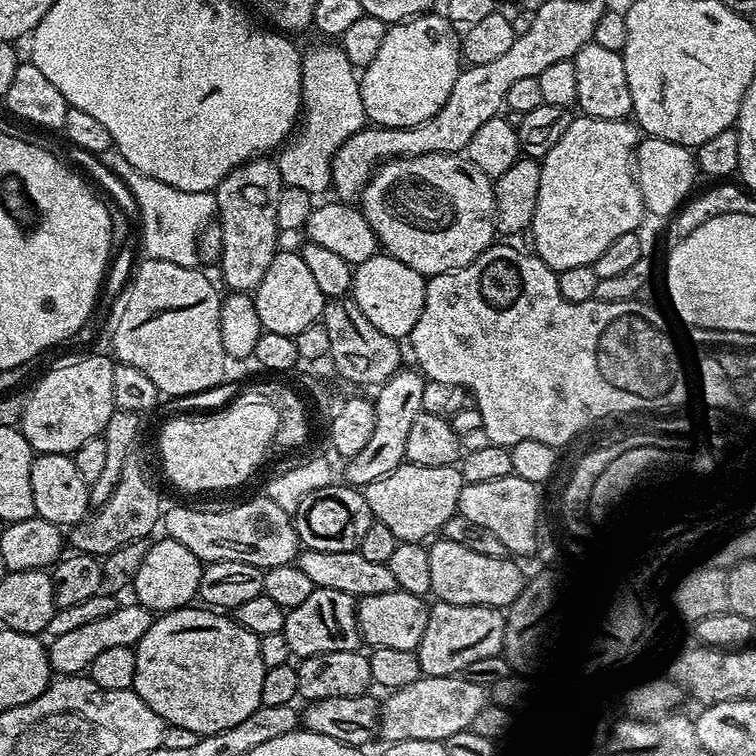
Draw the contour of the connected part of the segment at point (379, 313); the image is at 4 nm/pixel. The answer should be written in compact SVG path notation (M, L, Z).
M377 254L355 265L350 299L356 303L358 310L362 310L362 314L366 314L366 322L370 322L374 330L382 330L382 334L400 342L403 336L405 339L412 335L412 327L424 305L425 283L426 277L418 274L418 270L410 270L410 266L390 255Z

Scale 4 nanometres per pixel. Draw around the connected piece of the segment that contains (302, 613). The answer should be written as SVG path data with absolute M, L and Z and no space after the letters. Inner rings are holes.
M313 587L312 592L306 594L296 606L285 611L282 635L289 653L293 657L303 658L334 650L357 651L361 638L350 611L353 604L353 597L338 590Z

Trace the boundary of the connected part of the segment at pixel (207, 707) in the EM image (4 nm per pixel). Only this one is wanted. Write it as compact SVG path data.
M207 606L196 607L175 608L174 611L157 615L153 619L150 628L142 634L140 640L134 646L136 661L134 662L134 678L132 679L131 689L138 694L138 698L142 698L142 702L146 702L146 706L150 706L150 710L154 710L154 714L158 714L164 719L165 725L182 726L186 730L194 730L197 737L202 737L212 736L216 732L221 732L238 722L242 722L255 708L261 707L260 682L264 674L260 663L259 641L254 633L243 628L231 615L221 614Z

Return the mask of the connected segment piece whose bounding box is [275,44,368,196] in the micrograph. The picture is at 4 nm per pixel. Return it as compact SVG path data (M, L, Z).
M337 45L316 46L303 53L300 85L304 117L296 134L298 140L287 143L277 153L275 161L285 187L306 190L318 196L331 187L332 160L338 146L350 134L365 127L368 119L357 69Z

